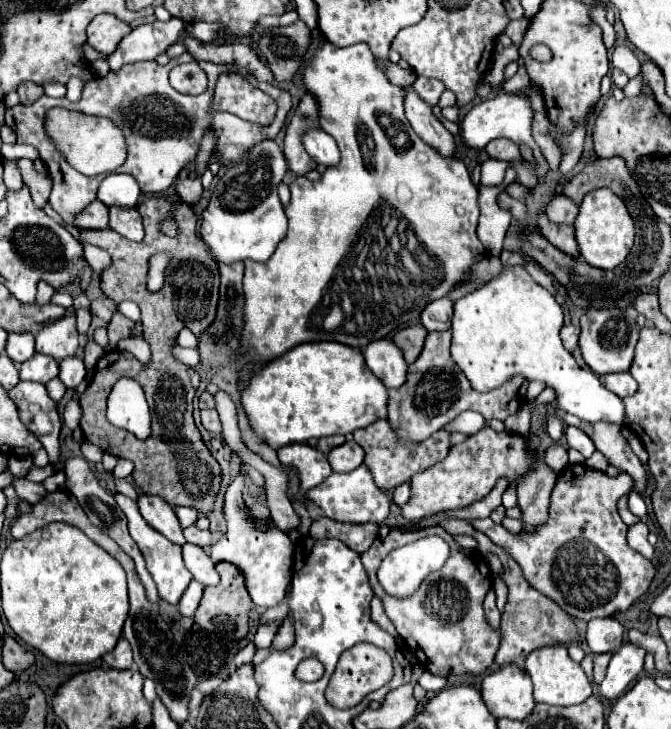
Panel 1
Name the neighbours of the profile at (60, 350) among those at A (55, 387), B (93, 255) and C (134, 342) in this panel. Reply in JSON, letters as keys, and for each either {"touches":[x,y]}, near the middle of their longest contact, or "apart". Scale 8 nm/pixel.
{"A":"apart","B":"apart","C":"apart"}

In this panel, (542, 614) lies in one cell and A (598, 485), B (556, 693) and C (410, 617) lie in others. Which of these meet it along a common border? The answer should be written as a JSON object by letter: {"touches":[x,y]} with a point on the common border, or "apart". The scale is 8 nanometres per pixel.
{"A":{"touches":[548,598]},"B":{"touches":[541,647]},"C":{"touches":[500,642]}}

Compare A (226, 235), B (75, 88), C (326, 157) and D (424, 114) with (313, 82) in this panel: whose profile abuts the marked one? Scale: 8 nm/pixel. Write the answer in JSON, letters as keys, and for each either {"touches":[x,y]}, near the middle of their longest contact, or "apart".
{"A":{"touches":[277,244]},"B":"apart","C":{"touches":[337,146]},"D":{"touches":[418,133]}}

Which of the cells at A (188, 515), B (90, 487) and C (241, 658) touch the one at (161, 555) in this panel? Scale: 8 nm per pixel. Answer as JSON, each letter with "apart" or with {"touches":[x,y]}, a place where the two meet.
{"A":"apart","B":{"touches":[137,545]},"C":"apart"}

